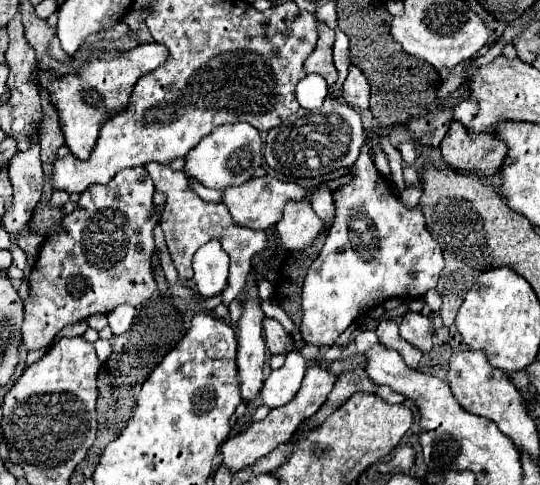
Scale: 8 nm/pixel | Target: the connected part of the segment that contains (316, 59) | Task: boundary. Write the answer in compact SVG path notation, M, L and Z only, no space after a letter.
M319 21L317 33L319 33L319 41L317 41L313 53L305 61L305 73L319 73L321 77L325 77L327 85L333 85L337 81L337 69L331 59L335 31L331 31L327 23Z

